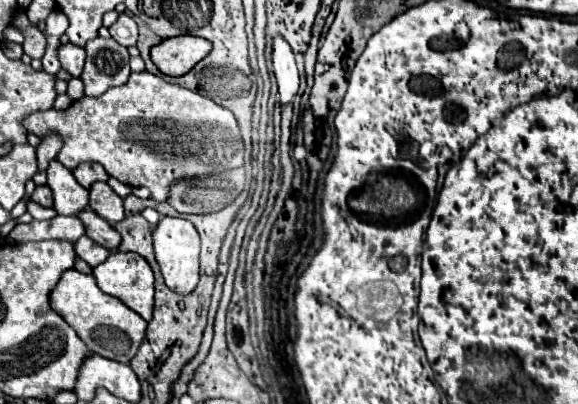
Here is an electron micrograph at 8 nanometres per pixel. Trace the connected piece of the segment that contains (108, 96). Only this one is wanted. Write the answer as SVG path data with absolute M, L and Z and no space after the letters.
M150 72L130 74L130 80L120 86L104 92L98 98L80 98L74 100L66 110L42 110L28 114L24 118L24 128L36 136L44 136L48 130L56 130L64 138L64 146L58 154L58 162L68 170L74 170L82 162L98 162L104 170L128 184L128 186L146 186L152 192L152 198L164 202L168 198L170 184L180 176L200 176L214 174L232 168L240 168L244 164L244 138L234 114L212 98L200 96L184 86L170 84L160 76Z

